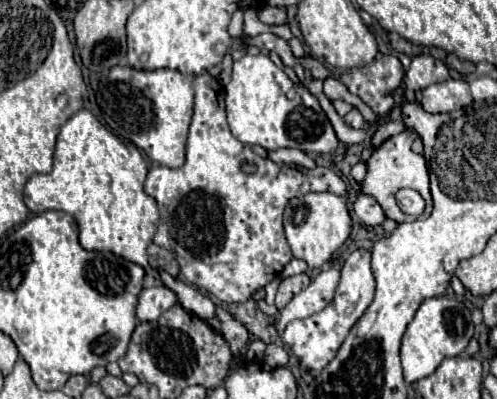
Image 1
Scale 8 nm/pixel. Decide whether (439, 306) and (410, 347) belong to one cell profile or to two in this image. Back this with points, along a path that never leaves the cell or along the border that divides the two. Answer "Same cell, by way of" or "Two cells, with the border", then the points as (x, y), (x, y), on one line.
Same cell, by way of (429, 329)

